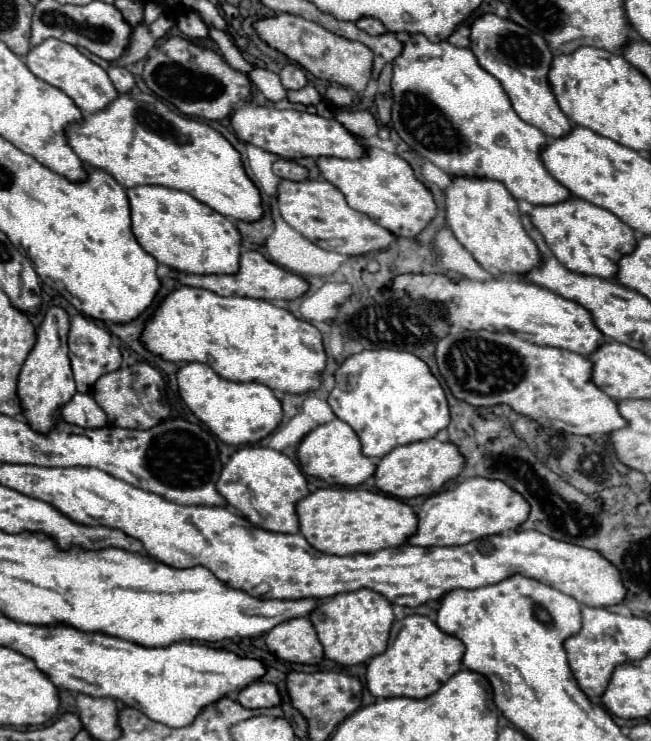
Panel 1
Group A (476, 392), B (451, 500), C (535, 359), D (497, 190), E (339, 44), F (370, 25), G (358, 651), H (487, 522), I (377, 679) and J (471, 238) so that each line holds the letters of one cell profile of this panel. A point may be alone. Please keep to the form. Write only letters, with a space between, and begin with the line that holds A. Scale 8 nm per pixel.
A C
B H
D J
E
F
G
I

